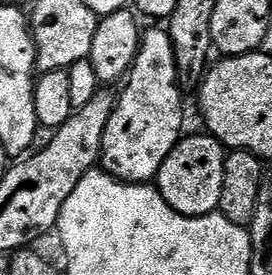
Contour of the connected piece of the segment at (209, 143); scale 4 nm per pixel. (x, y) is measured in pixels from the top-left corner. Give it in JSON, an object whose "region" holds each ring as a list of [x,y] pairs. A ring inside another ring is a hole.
{"region":[[[182,136],[158,171],[155,178],[156,187],[166,203],[183,215],[198,217],[218,212],[223,195],[223,167],[226,156],[225,146],[211,136]]]}

